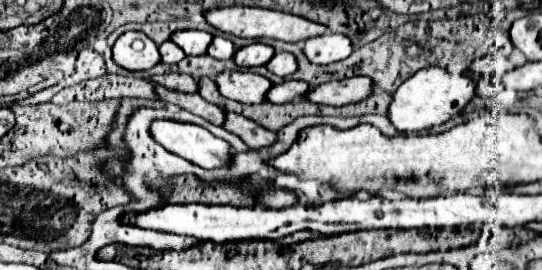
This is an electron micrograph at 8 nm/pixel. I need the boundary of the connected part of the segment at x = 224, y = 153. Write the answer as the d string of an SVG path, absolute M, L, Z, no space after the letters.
M153 120L149 130L153 140L159 142L163 148L201 168L223 166L231 156L231 146L225 140L213 136L209 130L197 124Z

